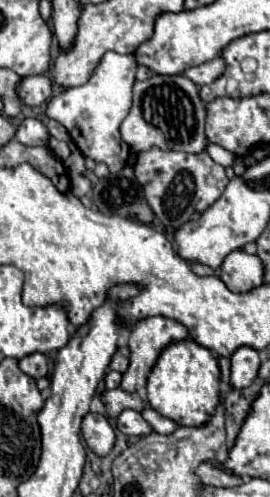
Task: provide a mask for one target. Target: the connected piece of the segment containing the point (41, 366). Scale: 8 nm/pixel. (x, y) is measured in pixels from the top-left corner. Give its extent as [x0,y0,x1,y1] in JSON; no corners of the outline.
[18,352,48,380]

